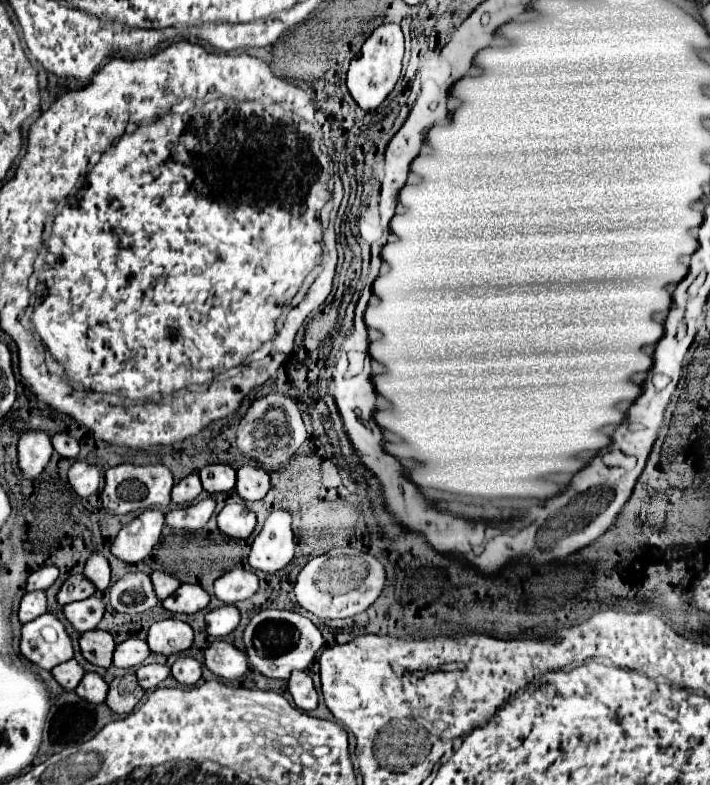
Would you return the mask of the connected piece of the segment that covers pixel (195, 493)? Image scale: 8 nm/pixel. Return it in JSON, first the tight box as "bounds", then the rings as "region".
{"bounds":[171,475,203,505],"region":[[[189,475],[173,487],[171,499],[177,505],[189,505],[191,501],[195,501],[201,495],[201,491],[203,491],[203,487],[201,487],[201,481],[199,481],[199,475]]]}

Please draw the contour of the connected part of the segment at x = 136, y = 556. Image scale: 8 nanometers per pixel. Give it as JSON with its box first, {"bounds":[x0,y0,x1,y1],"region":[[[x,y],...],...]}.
{"bounds":[111,509,165,565],"region":[[[155,509],[143,511],[137,519],[127,523],[111,545],[111,553],[127,565],[137,565],[149,557],[151,549],[161,537],[165,515]]]}

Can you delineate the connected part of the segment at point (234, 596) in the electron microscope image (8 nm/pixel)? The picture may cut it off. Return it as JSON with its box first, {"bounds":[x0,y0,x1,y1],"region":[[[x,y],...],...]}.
{"bounds":[213,567,259,605],"region":[[[241,567],[227,571],[213,583],[215,597],[225,605],[249,599],[251,595],[255,595],[257,589],[259,589],[257,575],[253,571],[241,569]]]}

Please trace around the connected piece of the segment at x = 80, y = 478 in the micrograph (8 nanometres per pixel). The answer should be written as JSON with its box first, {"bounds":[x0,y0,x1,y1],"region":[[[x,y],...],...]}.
{"bounds":[67,461,101,497],"region":[[[75,461],[67,473],[69,485],[71,489],[79,495],[79,497],[89,497],[93,493],[99,491],[99,483],[101,483],[101,471],[87,463],[87,461]]]}

